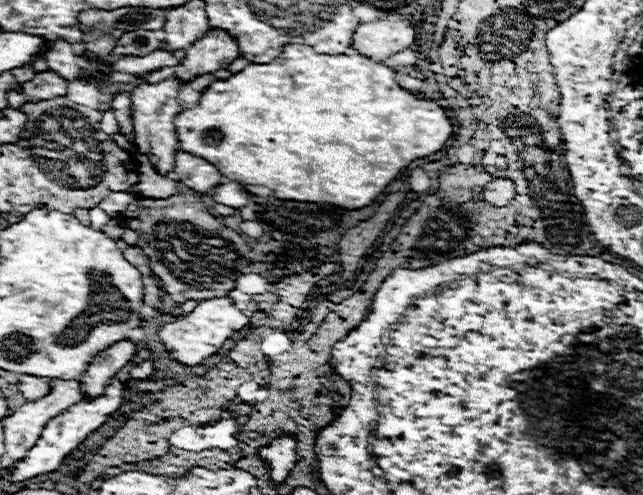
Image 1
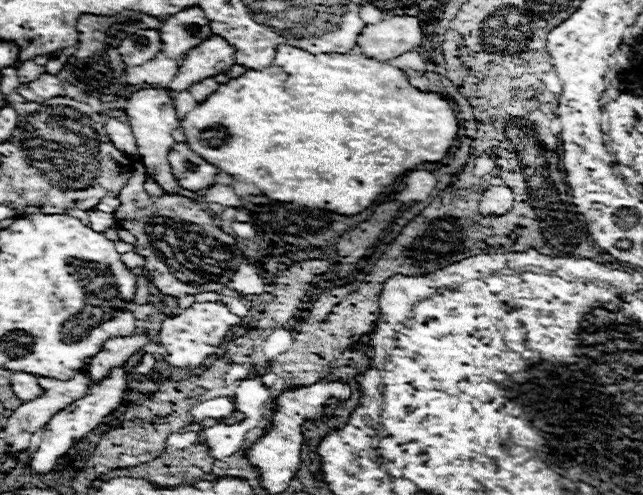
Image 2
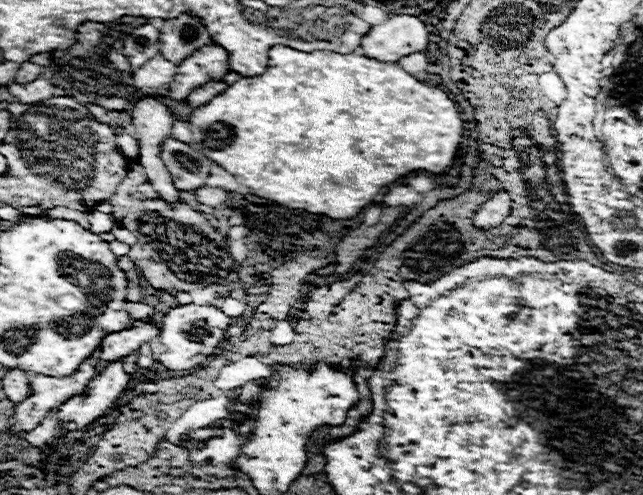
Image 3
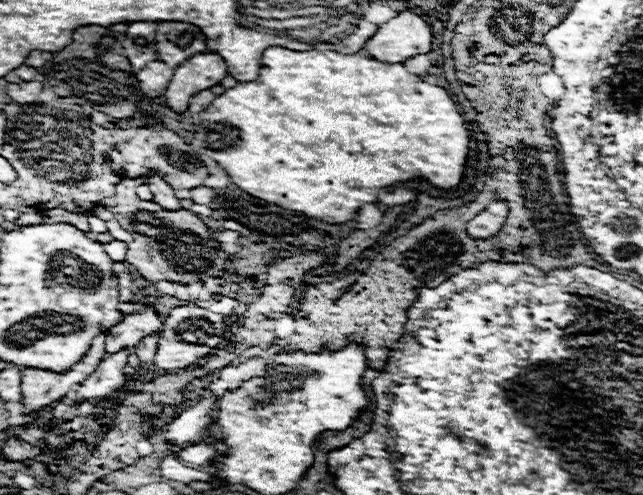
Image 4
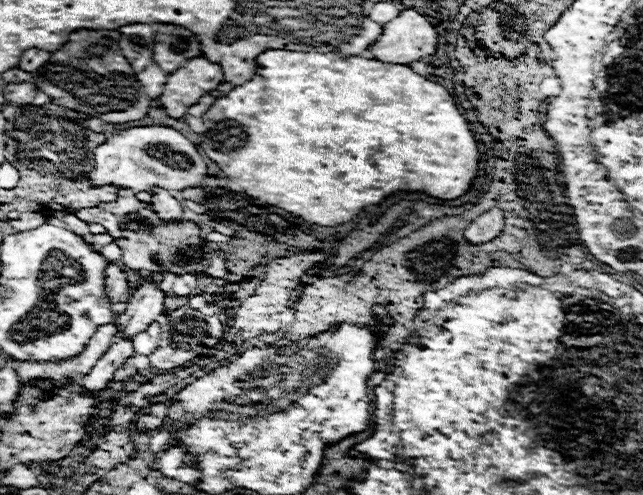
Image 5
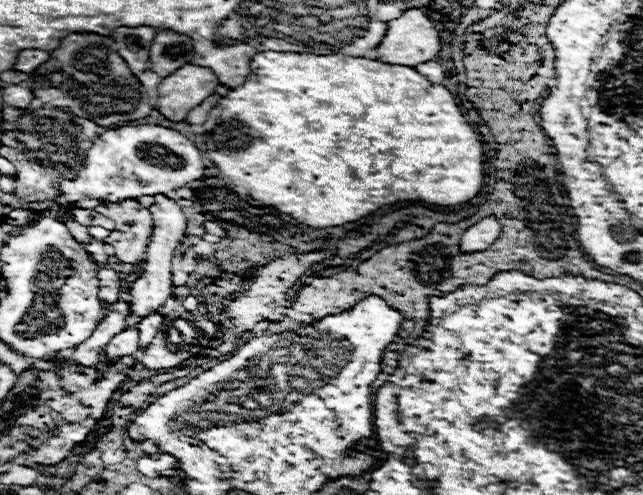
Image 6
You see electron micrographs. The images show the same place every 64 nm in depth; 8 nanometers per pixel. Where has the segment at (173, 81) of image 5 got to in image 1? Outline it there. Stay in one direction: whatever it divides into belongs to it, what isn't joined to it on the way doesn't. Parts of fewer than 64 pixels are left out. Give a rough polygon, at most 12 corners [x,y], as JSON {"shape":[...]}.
{"shape":[[212,28],[186,50],[176,78],[228,68],[240,56],[236,40]]}

